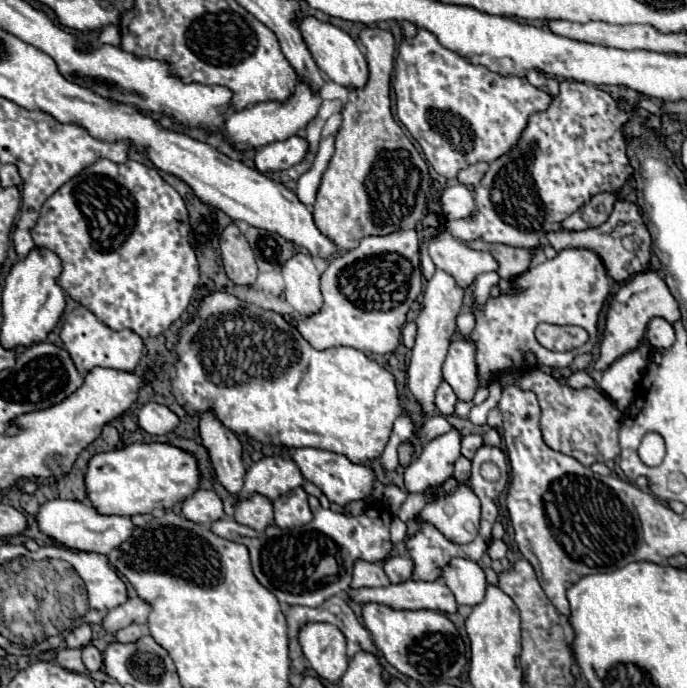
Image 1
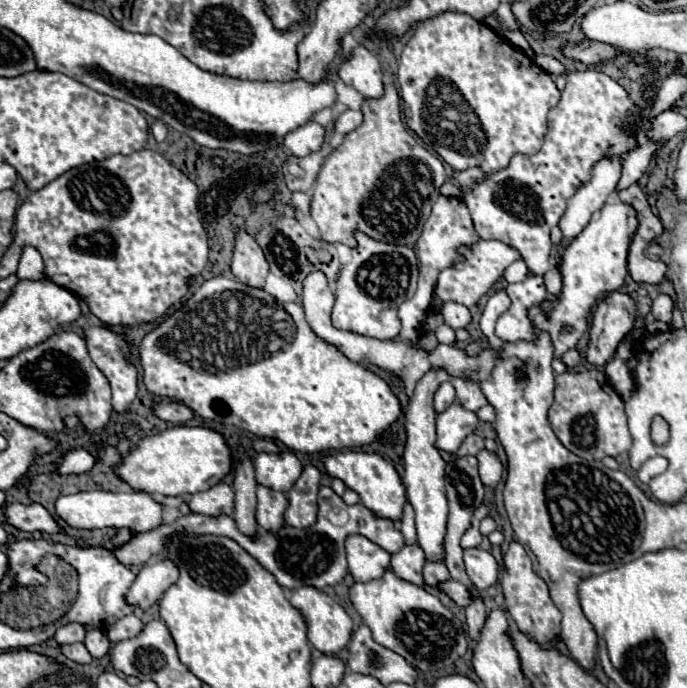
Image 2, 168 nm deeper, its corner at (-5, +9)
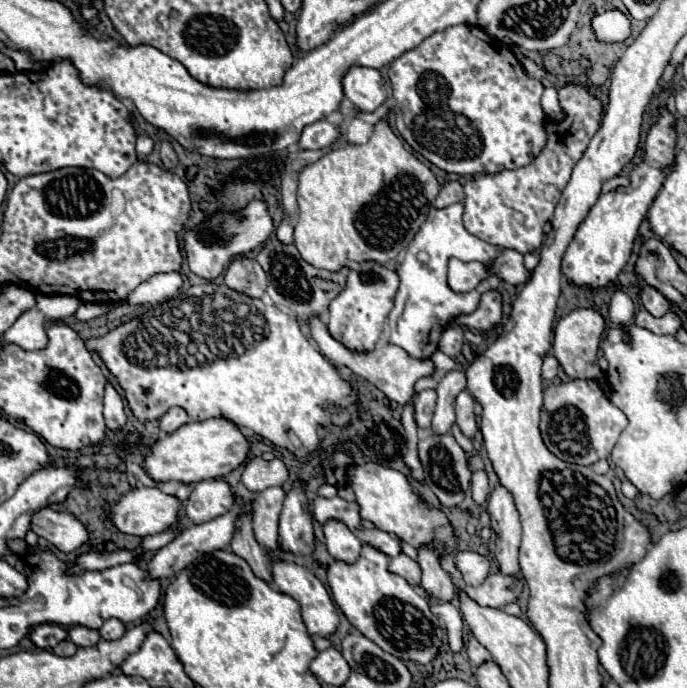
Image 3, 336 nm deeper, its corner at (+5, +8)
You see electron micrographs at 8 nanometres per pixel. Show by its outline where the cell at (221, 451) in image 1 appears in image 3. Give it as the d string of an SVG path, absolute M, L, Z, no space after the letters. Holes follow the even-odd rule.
M243 514L237 520L237 530L231 542L231 552L241 556L253 570L253 574L265 582L271 582L271 566L265 550L257 544L251 528L251 518L249 514Z

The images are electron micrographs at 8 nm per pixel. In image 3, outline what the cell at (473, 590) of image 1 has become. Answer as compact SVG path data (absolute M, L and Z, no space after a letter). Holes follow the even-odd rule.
M459 552L459 554L455 554L455 564L457 564L459 572L463 574L465 584L469 584L469 586L481 584L489 574L487 558L477 554L477 552Z

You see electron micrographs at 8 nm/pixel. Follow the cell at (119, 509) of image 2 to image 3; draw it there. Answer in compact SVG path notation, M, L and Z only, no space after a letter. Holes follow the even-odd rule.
M133 488L129 490L115 506L111 506L111 520L113 524L125 532L125 534L135 534L139 538L145 536L153 536L153 534L161 534L169 528L173 528L177 524L179 518L179 510L183 508L183 502L171 494L161 492L159 488Z

